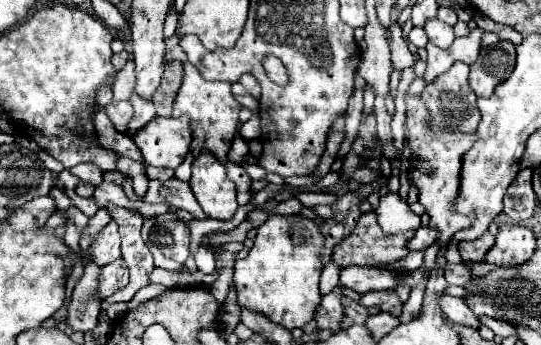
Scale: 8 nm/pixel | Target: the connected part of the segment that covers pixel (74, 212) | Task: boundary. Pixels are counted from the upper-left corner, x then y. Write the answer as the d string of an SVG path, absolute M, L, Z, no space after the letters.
M69 207L69 209L65 211L65 219L71 219L71 221L77 225L79 231L83 231L83 229L87 227L87 221L89 221L89 217L83 215L77 207Z

